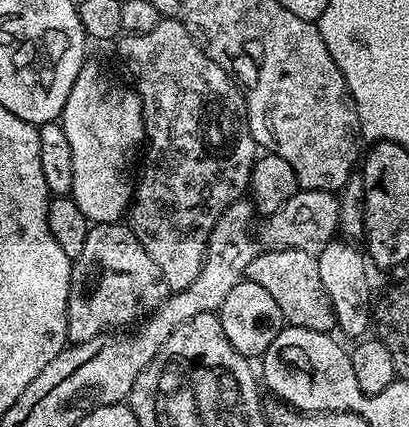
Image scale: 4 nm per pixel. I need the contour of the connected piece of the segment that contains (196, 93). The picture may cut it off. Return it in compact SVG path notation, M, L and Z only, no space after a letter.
M162 18L159 22L159 26L155 26L155 30L147 30L147 34L122 35L120 39L116 41L115 47L117 47L118 54L121 55L122 62L129 67L130 74L137 79L135 91L141 96L141 105L143 106L143 114L145 115L143 163L140 165L139 175L135 180L133 203L130 204L127 213L127 227L135 234L135 238L139 238L143 250L147 250L147 254L151 254L155 266L159 266L159 270L165 279L166 289L172 290L173 292L182 292L191 282L195 282L199 270L205 265L205 245L209 242L209 235L215 226L215 222L219 222L223 210L227 210L235 201L242 199L242 197L246 195L249 187L249 175L253 169L253 161L256 160L259 155L259 149L251 134L251 126L247 118L247 106L245 105L245 93L239 87L237 81L234 80L229 73L224 72L224 70L197 45L195 38L191 38L189 31L187 31L178 20Z

